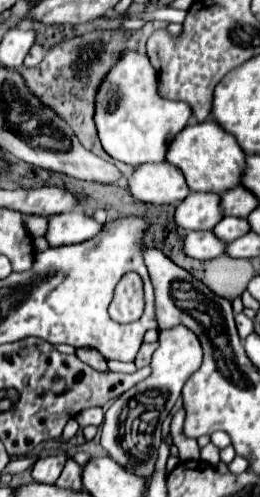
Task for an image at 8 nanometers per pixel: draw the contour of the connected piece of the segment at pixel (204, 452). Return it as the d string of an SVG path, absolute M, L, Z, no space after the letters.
M209 443L205 449L201 449L201 459L207 461L209 465L217 465L219 463L219 449L213 443Z

